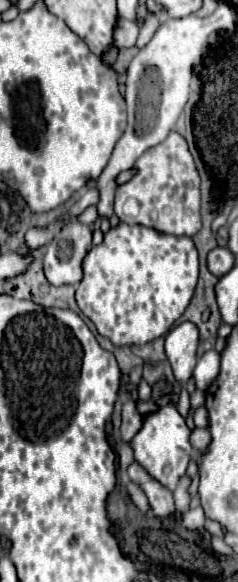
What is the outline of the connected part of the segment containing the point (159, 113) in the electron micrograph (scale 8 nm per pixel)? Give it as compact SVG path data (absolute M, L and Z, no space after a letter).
M185 16L185 18L173 18L161 24L151 38L151 42L137 52L137 56L131 60L127 70L127 130L115 144L115 150L111 154L111 160L107 168L97 178L97 190L99 190L99 202L97 210L99 216L111 216L113 214L113 196L117 188L117 176L129 168L133 168L135 160L151 146L163 142L167 134L173 130L175 120L183 112L183 106L189 98L189 82L193 76L195 62L201 60L201 54L205 50L207 38L203 36L203 18L197 16Z

